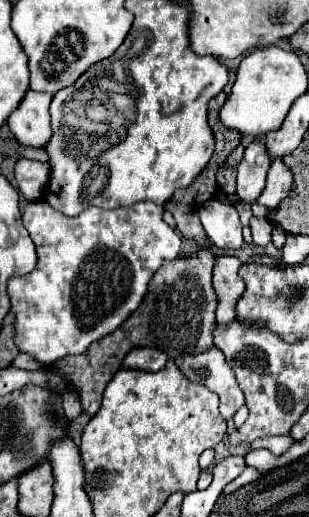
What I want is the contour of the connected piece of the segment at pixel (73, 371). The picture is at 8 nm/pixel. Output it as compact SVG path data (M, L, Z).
M208 250L196 252L190 258L176 258L164 264L152 278L148 294L144 296L140 308L110 336L98 340L88 348L88 352L78 356L68 356L54 366L68 376L70 386L78 388L84 404L84 412L94 416L102 404L102 392L114 374L120 370L122 358L134 346L148 346L164 350L172 360L174 354L200 354L212 344L212 326L216 324L216 292L212 288L212 264L214 254Z

